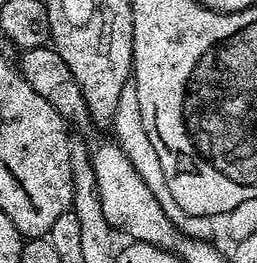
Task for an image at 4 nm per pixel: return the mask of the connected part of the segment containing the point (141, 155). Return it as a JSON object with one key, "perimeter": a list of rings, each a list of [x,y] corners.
{"perimeter":[[[129,81],[122,89],[122,97],[118,97],[118,109],[114,113],[110,130],[114,134],[114,142],[121,147],[122,153],[130,159],[130,163],[137,170],[150,193],[157,199],[158,205],[162,207],[162,212],[184,235],[192,239],[211,240],[212,223],[211,218],[202,215],[191,215],[174,201],[174,196],[170,194],[170,185],[166,185],[166,173],[162,173],[162,161],[158,161],[158,152],[154,150],[154,144],[150,137],[146,137],[146,125],[142,125],[142,109],[138,109],[138,93],[136,92],[135,82]]]}

